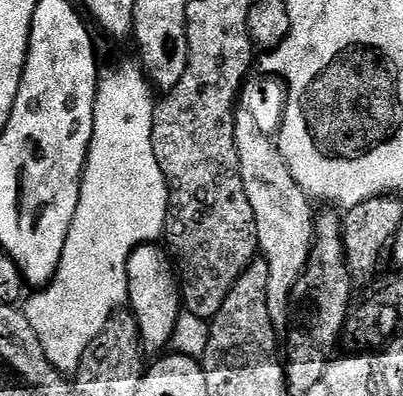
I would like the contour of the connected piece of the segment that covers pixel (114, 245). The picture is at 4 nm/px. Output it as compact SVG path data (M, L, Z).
M133 62L115 67L106 78L104 75L98 81L89 158L85 161L79 204L75 208L61 263L52 282L38 289L34 293L37 295L23 306L24 316L31 324L47 360L62 375L72 375L80 368L88 346L103 332L113 315L130 301L129 257L137 247L156 243L157 237L166 233L171 218L169 182L163 176L163 168L159 168L159 160L155 160L153 151L155 90L142 67Z

